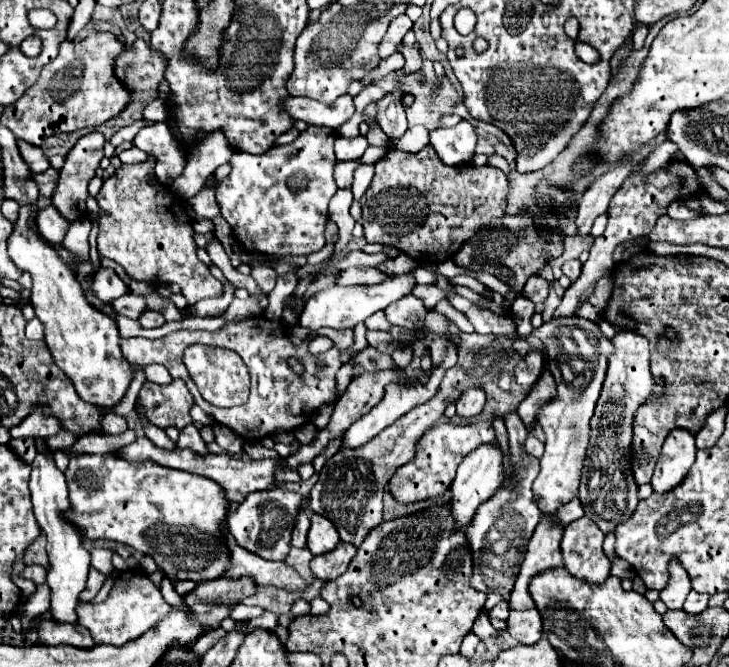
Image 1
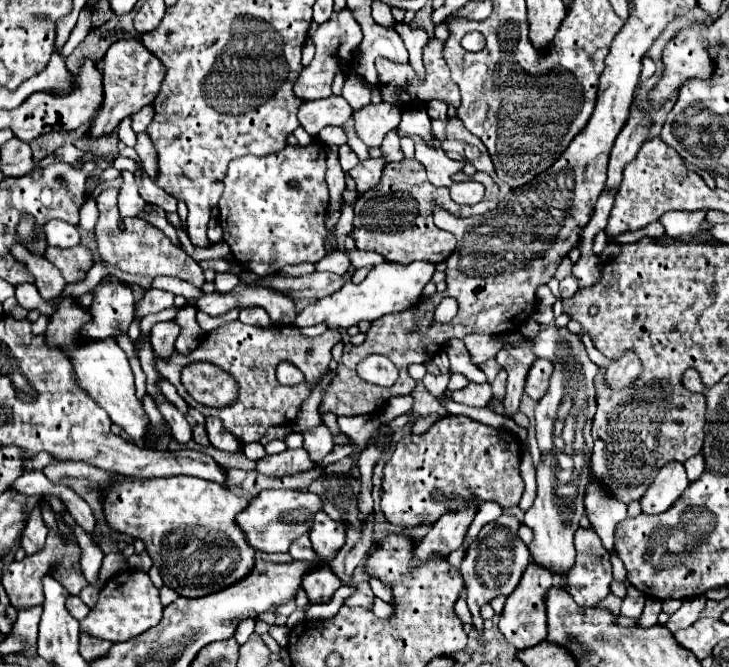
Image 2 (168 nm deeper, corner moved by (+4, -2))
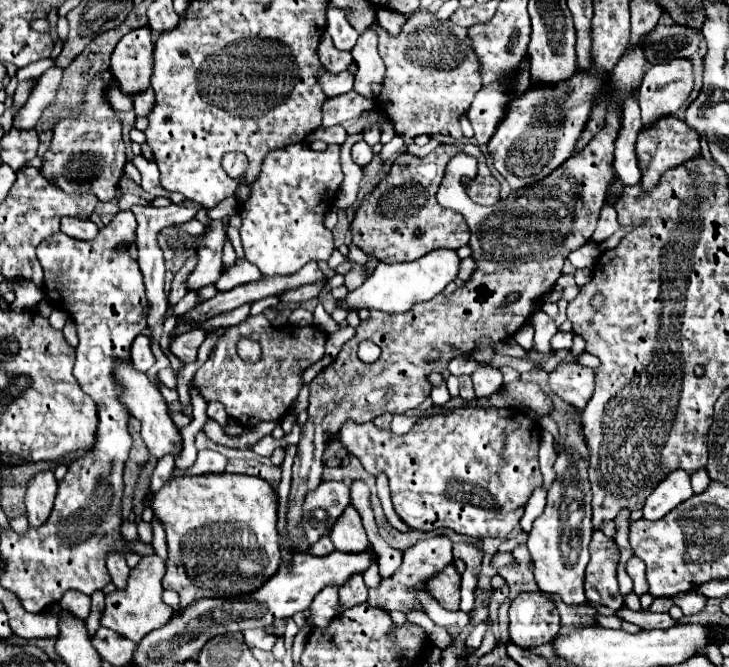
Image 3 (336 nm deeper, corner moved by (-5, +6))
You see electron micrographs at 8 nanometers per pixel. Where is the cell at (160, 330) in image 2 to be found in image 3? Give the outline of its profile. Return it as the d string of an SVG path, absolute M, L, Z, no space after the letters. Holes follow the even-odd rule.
M250 303L238 307L238 309L232 309L228 313L222 313L210 321L206 321L204 325L200 325L202 329L216 329L216 327L230 327L230 325L238 325L242 321L246 321L246 317L250 315Z

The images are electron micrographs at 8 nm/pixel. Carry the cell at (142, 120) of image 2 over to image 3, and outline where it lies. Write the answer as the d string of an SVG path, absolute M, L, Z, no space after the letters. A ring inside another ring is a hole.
M146 89L146 91L140 91L138 95L134 95L134 111L136 111L136 115L148 115L152 111L152 101L154 101L152 89Z

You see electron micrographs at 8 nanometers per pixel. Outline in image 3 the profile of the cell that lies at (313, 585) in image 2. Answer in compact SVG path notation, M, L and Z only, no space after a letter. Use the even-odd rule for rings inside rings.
M324 589L324 593L316 595L316 601L310 605L310 617L308 625L310 627L328 627L330 621L338 615L338 589Z

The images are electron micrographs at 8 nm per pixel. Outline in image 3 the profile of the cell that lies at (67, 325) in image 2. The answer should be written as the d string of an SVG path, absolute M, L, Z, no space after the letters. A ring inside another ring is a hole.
M118 361L116 363L116 371L118 371L116 377L118 377L120 385L124 387L122 401L130 409L130 415L136 417L142 423L142 439L144 439L144 443L148 447L148 453L154 459L162 459L164 455L178 457L180 451L182 451L182 437L180 437L178 427L172 423L172 419L168 415L168 405L166 405L164 397L160 395L160 391L148 381L148 377L144 373L136 371L130 361L126 361L126 363Z

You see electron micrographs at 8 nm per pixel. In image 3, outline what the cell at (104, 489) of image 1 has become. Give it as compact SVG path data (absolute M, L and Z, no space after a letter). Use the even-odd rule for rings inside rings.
M210 473L198 477L174 477L154 495L146 495L146 505L152 507L154 515L162 521L168 541L166 575L162 579L164 589L172 589L180 595L180 607L188 607L200 599L234 599L250 595L262 587L268 577L280 567L280 539L278 539L278 495L274 487L252 475L232 473Z

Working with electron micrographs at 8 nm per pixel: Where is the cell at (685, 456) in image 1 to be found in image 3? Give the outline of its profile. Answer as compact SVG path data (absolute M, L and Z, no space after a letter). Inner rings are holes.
M684 471L670 473L664 481L658 483L658 487L652 491L652 495L646 499L642 513L648 521L658 521L672 509L676 509L680 503L692 497L690 489L690 477Z

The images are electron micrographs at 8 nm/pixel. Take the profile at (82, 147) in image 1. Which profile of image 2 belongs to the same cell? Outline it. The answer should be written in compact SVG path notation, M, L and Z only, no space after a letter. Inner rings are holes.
M139 39L115 41L105 53L101 69L103 69L105 101L103 109L99 109L99 117L95 117L95 121L91 123L91 131L87 137L89 143L99 141L107 133L113 133L125 117L141 111L145 105L151 105L159 93L159 85L165 73L161 61L155 55L151 55L151 51Z

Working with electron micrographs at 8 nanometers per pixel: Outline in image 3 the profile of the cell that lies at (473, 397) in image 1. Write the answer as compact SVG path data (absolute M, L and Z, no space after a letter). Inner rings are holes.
M480 367L472 373L476 397L490 397L502 385L502 373L494 367Z

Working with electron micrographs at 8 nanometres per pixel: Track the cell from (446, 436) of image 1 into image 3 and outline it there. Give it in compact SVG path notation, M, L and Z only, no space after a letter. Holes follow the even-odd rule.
M464 407L450 413L440 413L434 417L418 419L410 433L394 435L392 431L378 429L374 423L364 425L344 425L334 437L344 443L344 447L360 459L364 469L378 477L384 473L390 483L394 511L412 529L436 531L452 529L468 537L500 537L506 539L508 533L518 525L524 515L526 501L532 491L542 487L542 473L538 465L538 445L540 445L540 423L532 419L526 411L508 409L480 409Z

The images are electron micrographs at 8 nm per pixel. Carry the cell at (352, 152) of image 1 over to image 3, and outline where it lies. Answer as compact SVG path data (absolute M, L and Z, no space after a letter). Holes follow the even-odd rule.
M358 141L352 147L352 159L354 159L356 165L364 167L364 165L368 165L368 161L372 161L372 157L374 157L374 153L372 153L372 149L364 141Z

